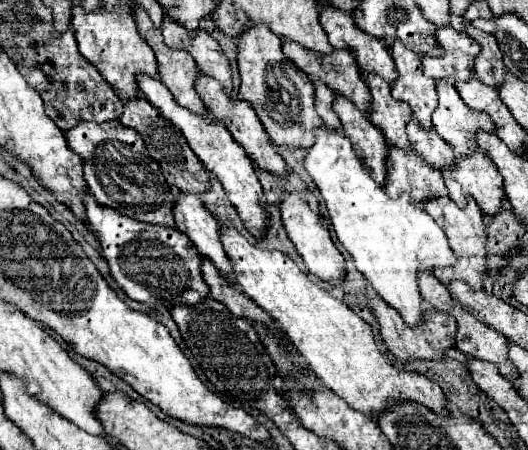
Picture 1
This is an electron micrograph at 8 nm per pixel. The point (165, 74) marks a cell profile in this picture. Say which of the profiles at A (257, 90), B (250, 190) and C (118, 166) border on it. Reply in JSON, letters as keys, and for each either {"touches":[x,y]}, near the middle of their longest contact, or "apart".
{"A":"apart","B":{"touches":[178,102]},"C":"apart"}

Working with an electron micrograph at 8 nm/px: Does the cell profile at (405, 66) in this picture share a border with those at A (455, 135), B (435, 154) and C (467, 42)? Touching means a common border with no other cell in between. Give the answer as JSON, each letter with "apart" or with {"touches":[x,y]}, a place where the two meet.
{"A":{"touches":[436,105]},"B":{"touches":[420,123]},"C":{"touches":[423,72]}}

